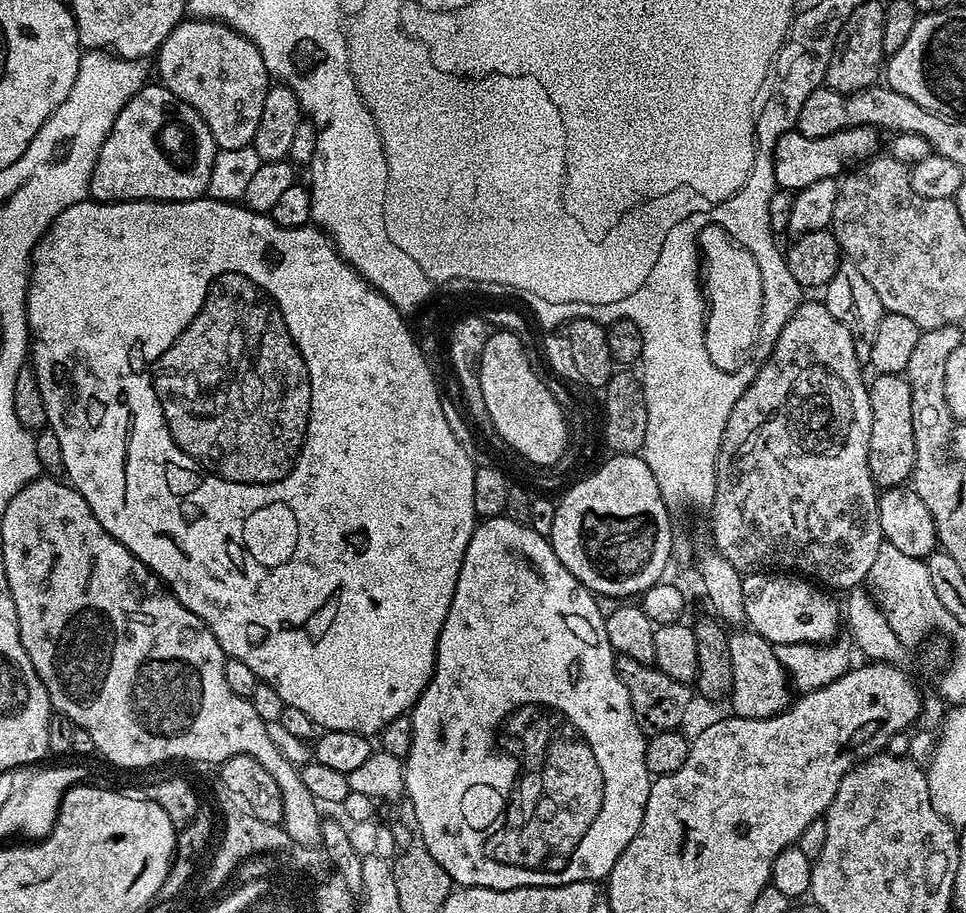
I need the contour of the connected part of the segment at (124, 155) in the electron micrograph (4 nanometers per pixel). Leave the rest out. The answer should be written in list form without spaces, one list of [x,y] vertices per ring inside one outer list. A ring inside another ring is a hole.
[[[159,82],[145,83],[122,106],[100,147],[88,183],[91,199],[102,204],[124,200],[199,200],[208,191],[218,149],[206,122]]]

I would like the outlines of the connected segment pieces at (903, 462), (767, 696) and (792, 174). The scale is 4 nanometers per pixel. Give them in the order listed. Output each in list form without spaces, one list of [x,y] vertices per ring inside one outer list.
[[[876,374],[871,377],[868,393],[872,407],[870,426],[870,474],[881,489],[899,488],[911,477],[916,461],[914,450],[914,418],[912,391],[907,379],[900,374]]]
[[[751,630],[733,631],[728,641],[730,662],[734,666],[734,682],[730,693],[731,711],[746,718],[770,718],[785,711],[790,703],[790,679],[782,662],[778,660],[773,645]]]
[[[847,128],[826,138],[806,138],[798,131],[790,131],[782,138],[778,138],[774,150],[776,183],[784,190],[799,190],[810,186],[810,182],[822,182],[839,177],[845,171],[844,164],[850,163],[851,160],[864,162],[877,155],[876,136],[878,132],[875,128]]]

